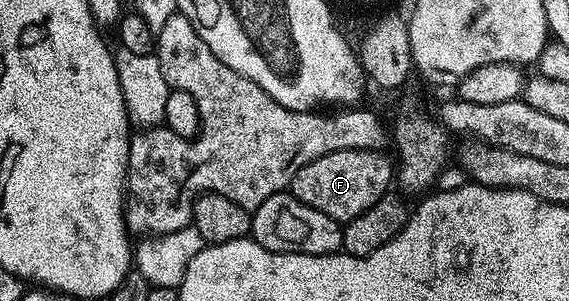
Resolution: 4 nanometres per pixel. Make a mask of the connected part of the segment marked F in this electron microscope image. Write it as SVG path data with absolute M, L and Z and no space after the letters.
M366 149L335 151L331 155L323 155L299 167L291 186L292 195L299 199L299 203L307 203L307 207L315 207L315 211L323 211L323 215L336 221L344 223L355 219L390 192L389 180L394 180L395 171L379 156L378 152Z

